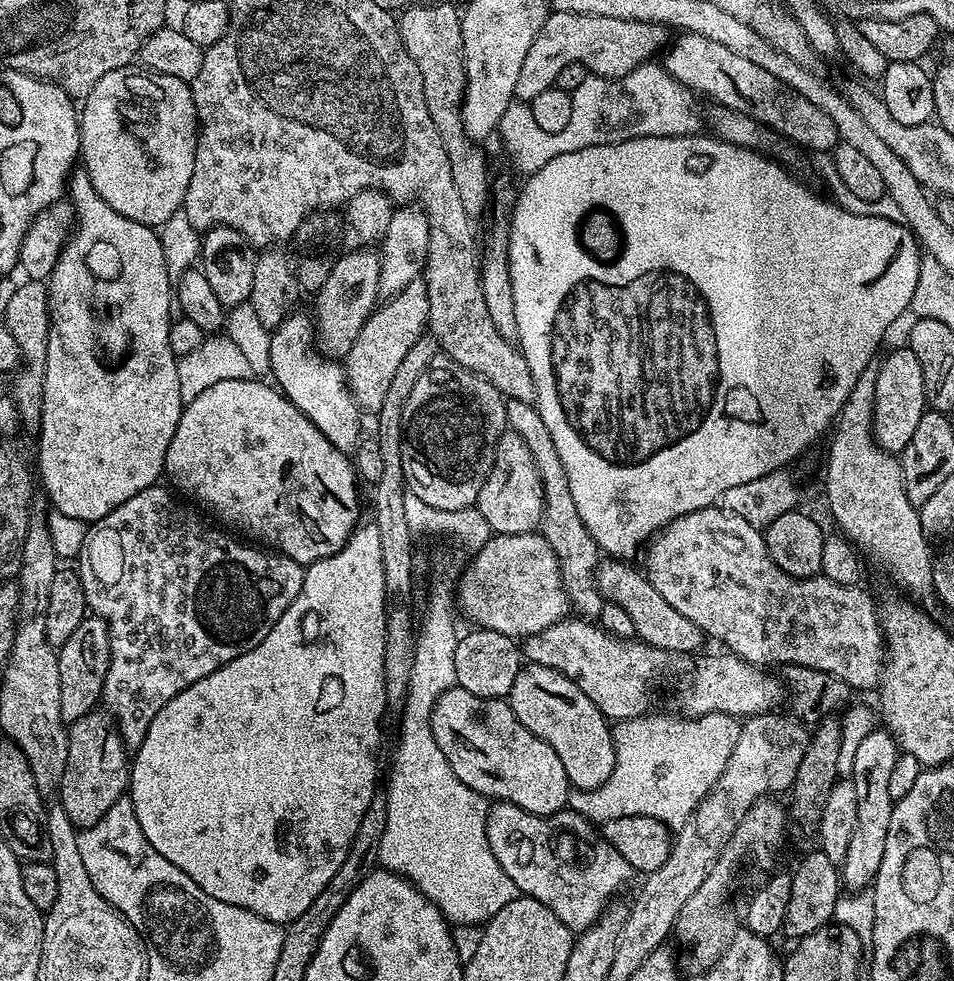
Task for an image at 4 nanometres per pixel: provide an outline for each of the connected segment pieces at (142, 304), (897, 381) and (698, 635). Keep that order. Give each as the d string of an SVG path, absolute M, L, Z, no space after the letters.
M76 170L68 177L66 189L67 199L76 212L76 223L71 236L64 241L64 248L57 258L52 275L46 280L48 286L48 316L50 330L48 331L48 345L46 346L46 362L44 363L44 401L40 407L40 453L34 458L34 468L38 473L38 484L46 497L47 503L55 511L61 512L67 518L95 522L106 518L106 514L113 512L122 502L134 498L142 490L153 487L159 476L165 475L164 463L166 450L174 438L174 430L178 430L182 401L178 390L178 359L177 353L172 353L172 312L174 316L174 280L168 271L166 254L155 227L134 222L118 210L106 206L94 190L87 171Z
M903 347L878 364L878 376L882 383L876 394L874 436L880 447L887 448L893 454L899 453L908 445L908 440L914 438L914 430L918 430L918 422L926 411L924 368L911 347Z
M620 558L601 559L600 566L596 569L596 585L607 603L622 606L622 610L626 610L626 614L634 618L636 636L644 643L667 652L696 654L701 651L700 643L705 643L706 640L704 632L694 626L690 618L678 614L678 610L674 610L674 606L670 606L670 602L666 602L666 598L662 598L658 590L654 590L639 567L631 568L628 562Z

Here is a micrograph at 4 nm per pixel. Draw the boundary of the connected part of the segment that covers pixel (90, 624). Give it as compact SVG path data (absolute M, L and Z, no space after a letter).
M87 615L82 626L70 634L70 639L58 649L58 706L62 709L65 725L71 726L101 703L106 682L106 670L110 668L110 638L108 624L99 616Z

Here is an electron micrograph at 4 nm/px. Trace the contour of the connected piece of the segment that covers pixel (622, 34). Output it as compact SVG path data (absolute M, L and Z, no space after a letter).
M552 12L546 18L542 30L538 30L530 50L526 50L522 74L518 74L516 100L531 102L535 96L542 94L542 90L553 87L558 70L562 70L562 66L570 66L570 62L586 66L593 76L625 76L638 65L649 63L655 57L652 55L656 51L659 53L669 40L669 33L662 24L604 18L594 14Z

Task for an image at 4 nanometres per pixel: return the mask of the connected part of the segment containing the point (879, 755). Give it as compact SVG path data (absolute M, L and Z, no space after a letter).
M873 730L862 738L858 750L854 750L854 766L850 773L850 779L856 797L858 798L858 822L854 826L854 834L850 834L850 844L846 846L843 860L839 861L838 873L841 885L848 890L860 890L871 885L878 874L878 866L882 864L882 854L886 854L886 830L890 830L890 814L894 801L890 798L890 770L898 755L898 745L887 730Z

